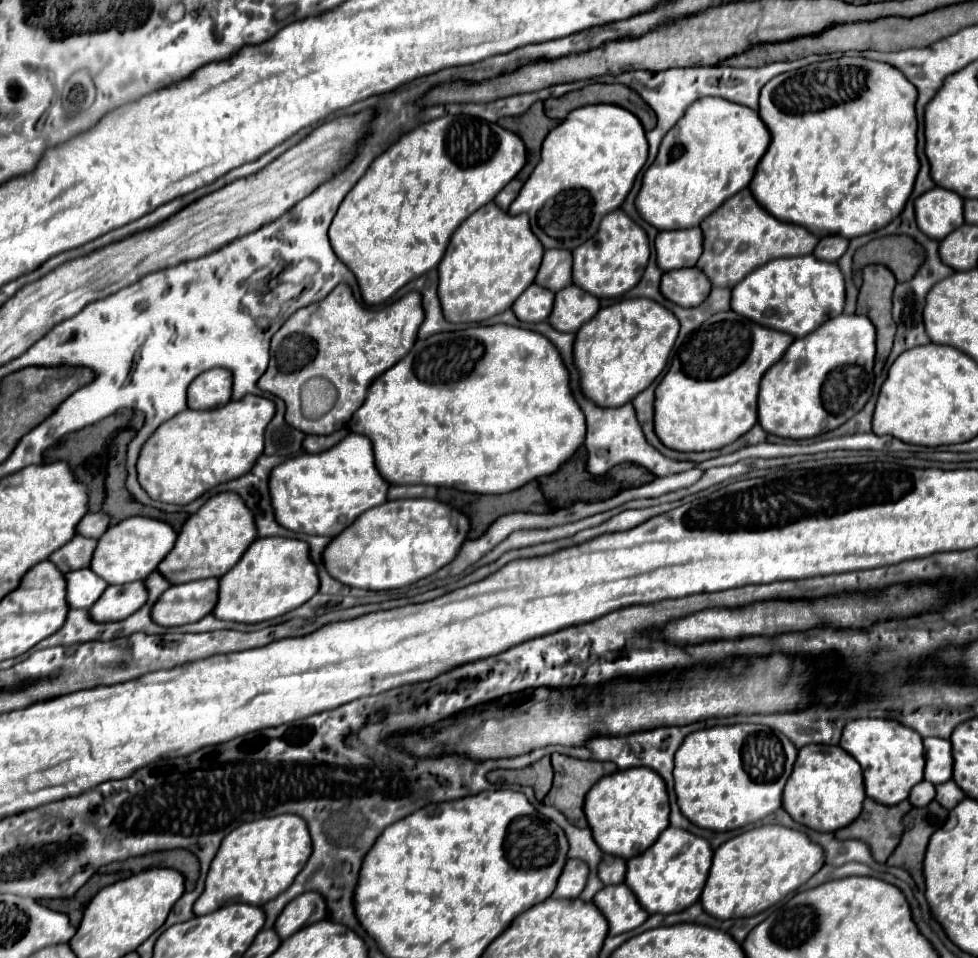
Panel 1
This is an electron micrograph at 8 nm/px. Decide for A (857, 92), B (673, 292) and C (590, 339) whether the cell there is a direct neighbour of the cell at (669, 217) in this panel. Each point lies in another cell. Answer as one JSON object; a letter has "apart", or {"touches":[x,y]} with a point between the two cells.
{"A":{"touches":[766,148]},"B":"apart","C":"apart"}

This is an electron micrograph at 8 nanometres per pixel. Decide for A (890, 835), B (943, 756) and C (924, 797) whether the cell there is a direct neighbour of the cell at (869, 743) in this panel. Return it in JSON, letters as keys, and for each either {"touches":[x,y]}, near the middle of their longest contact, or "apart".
{"A":{"touches":[883,803]},"B":{"touches":[925,758]},"C":{"touches":[912,788]}}

